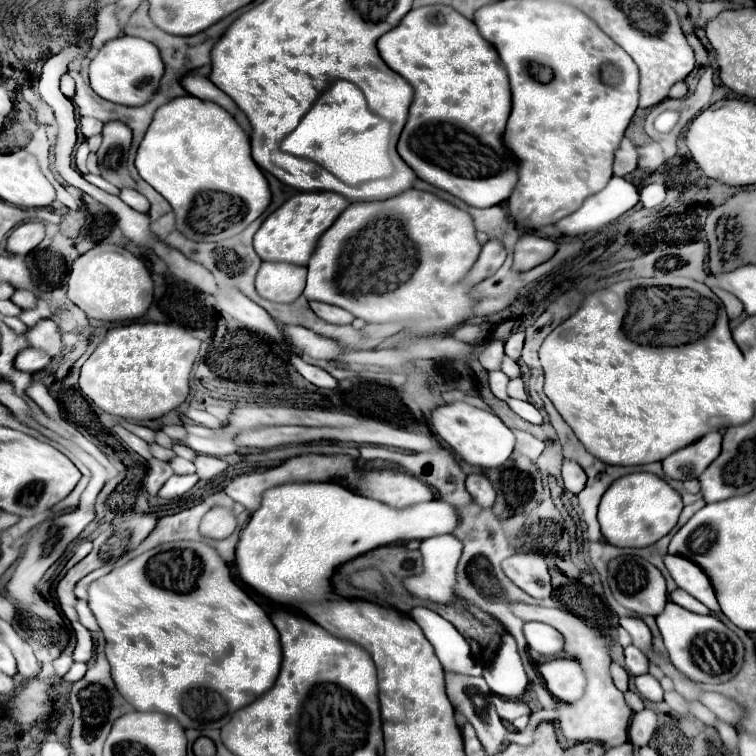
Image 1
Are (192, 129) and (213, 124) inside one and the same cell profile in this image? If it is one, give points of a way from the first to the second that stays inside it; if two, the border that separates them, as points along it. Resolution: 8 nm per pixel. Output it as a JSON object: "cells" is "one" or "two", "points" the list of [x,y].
{"cells":"one","points":[[202,131]]}

